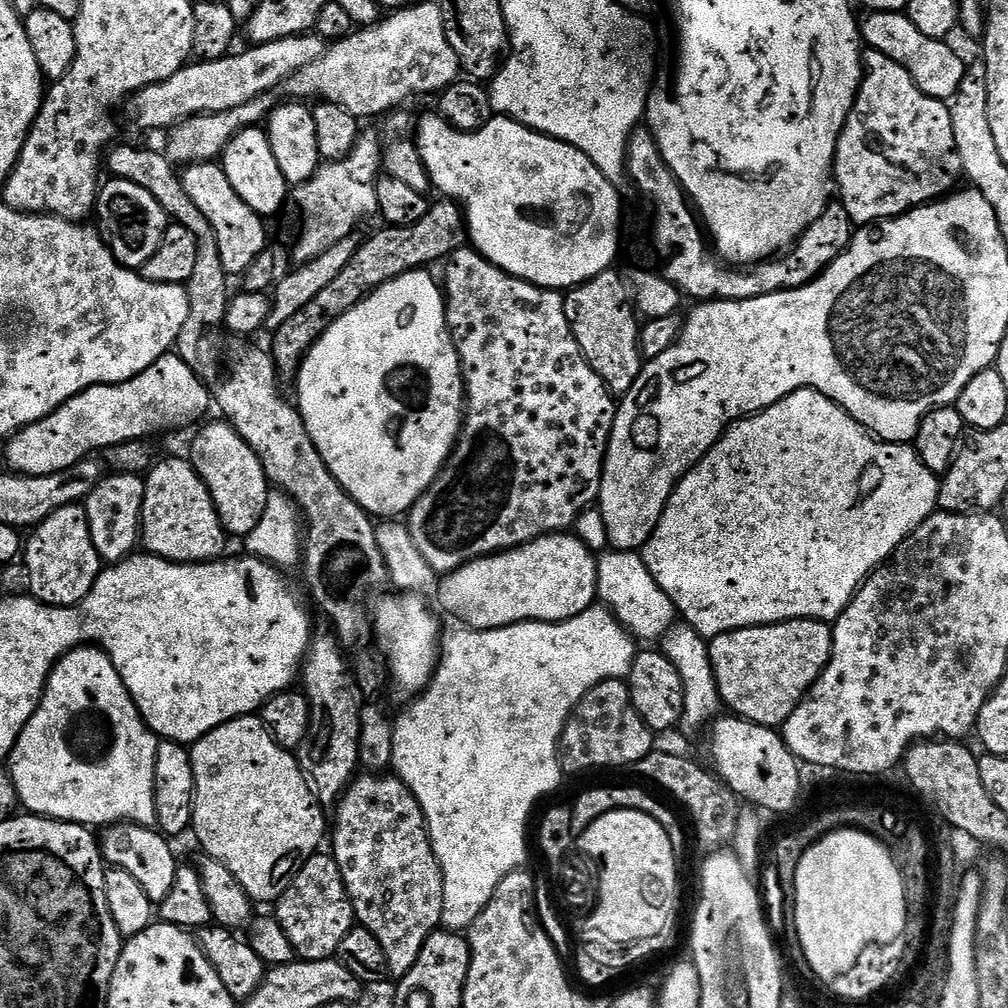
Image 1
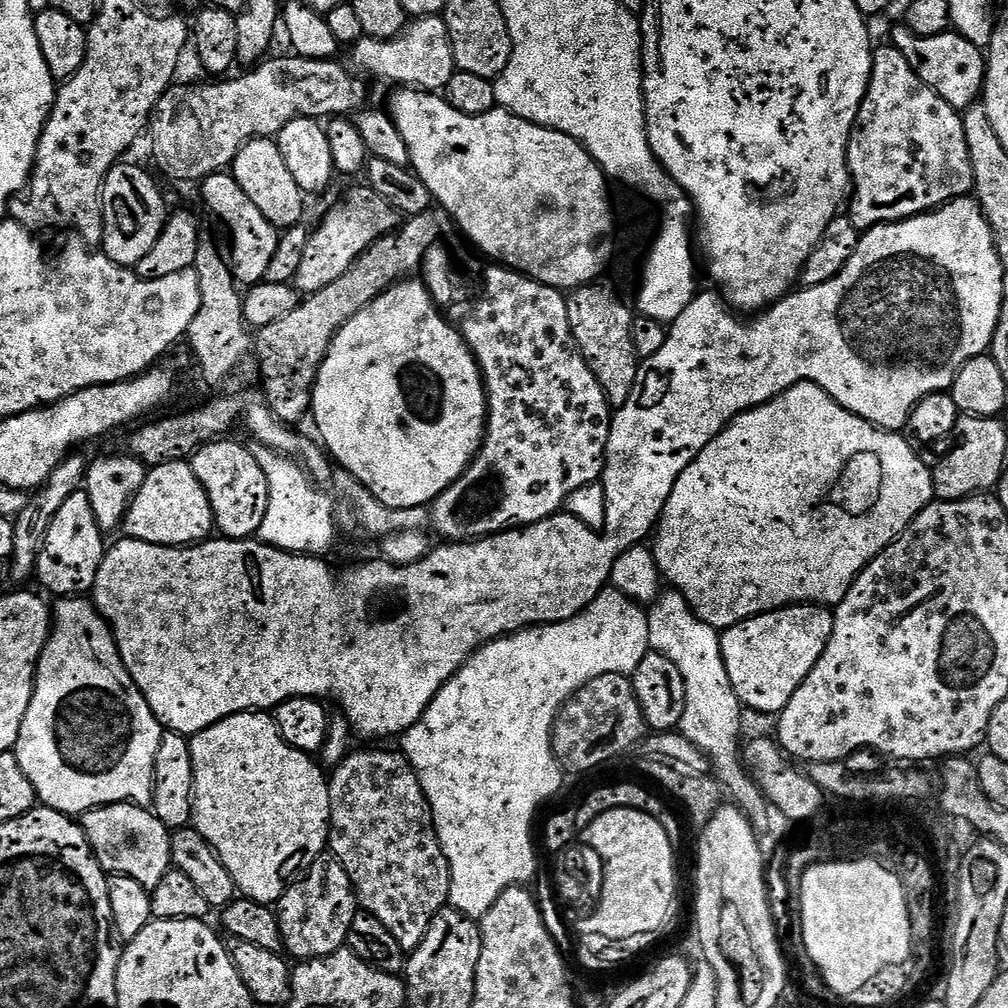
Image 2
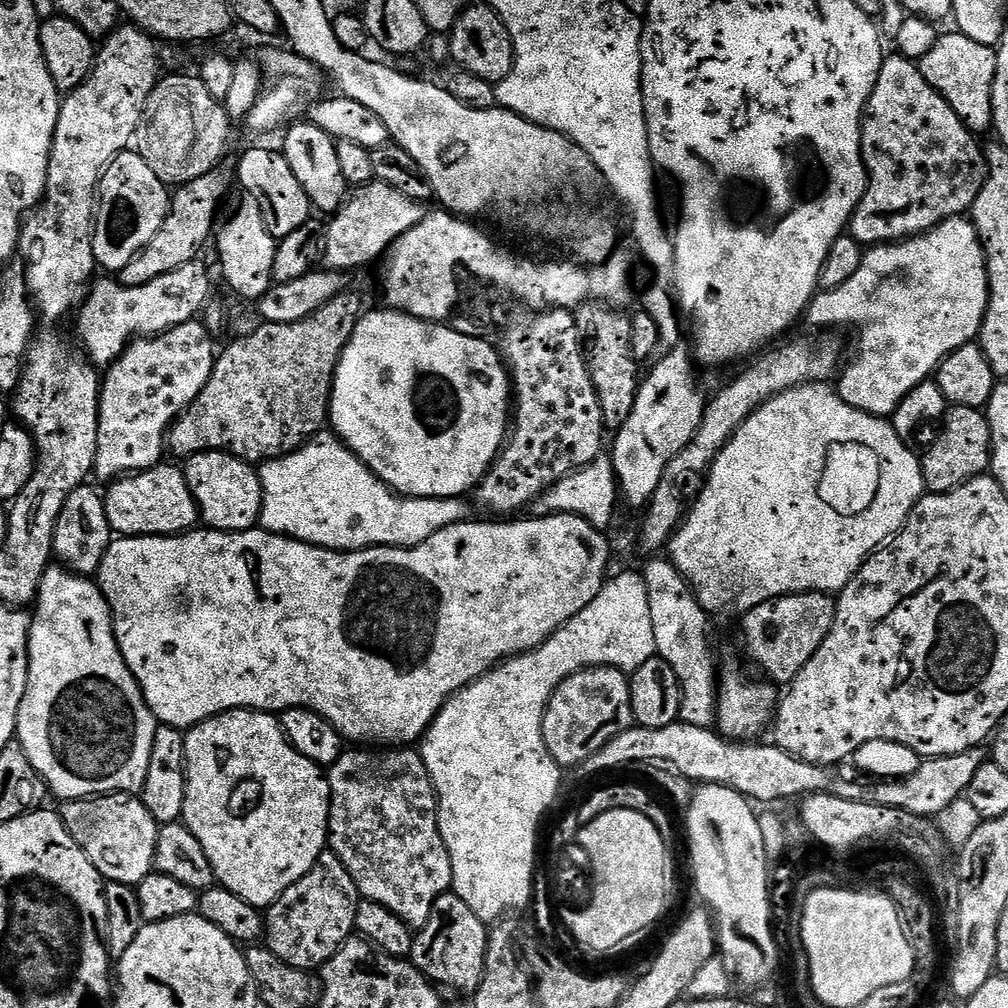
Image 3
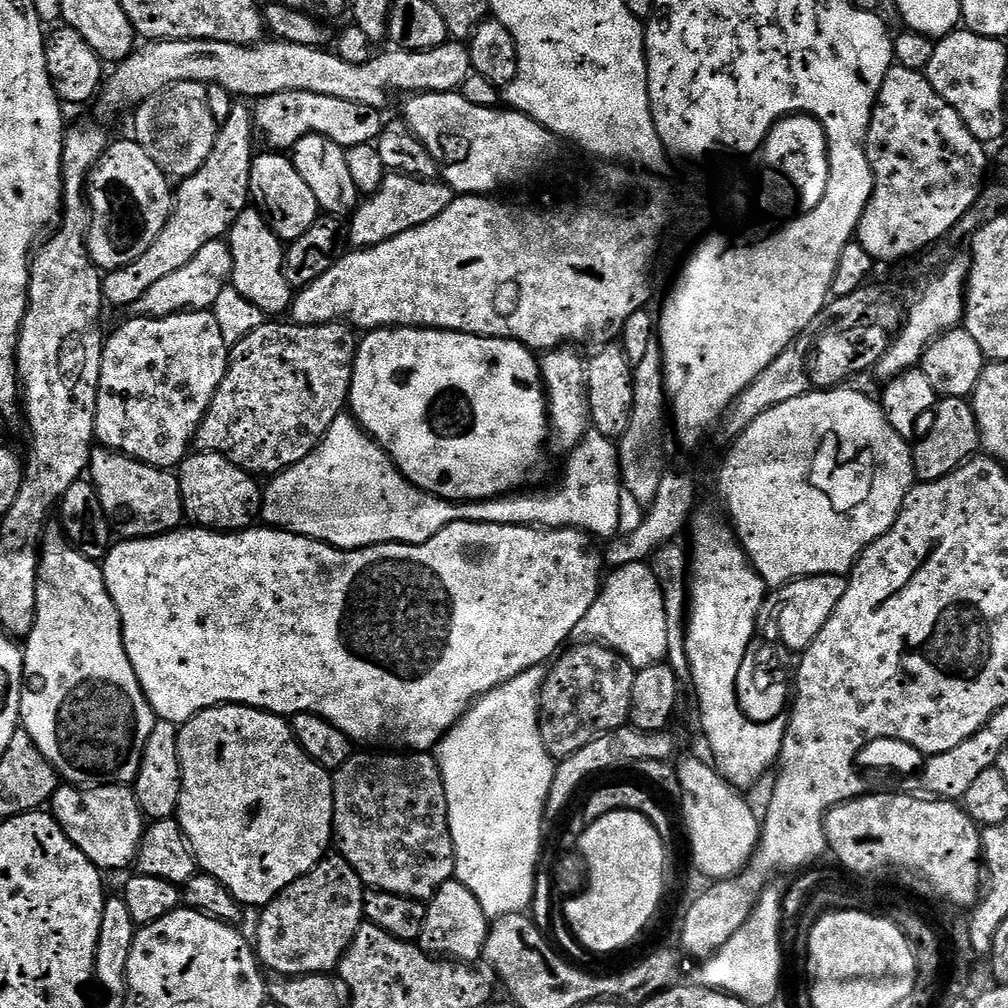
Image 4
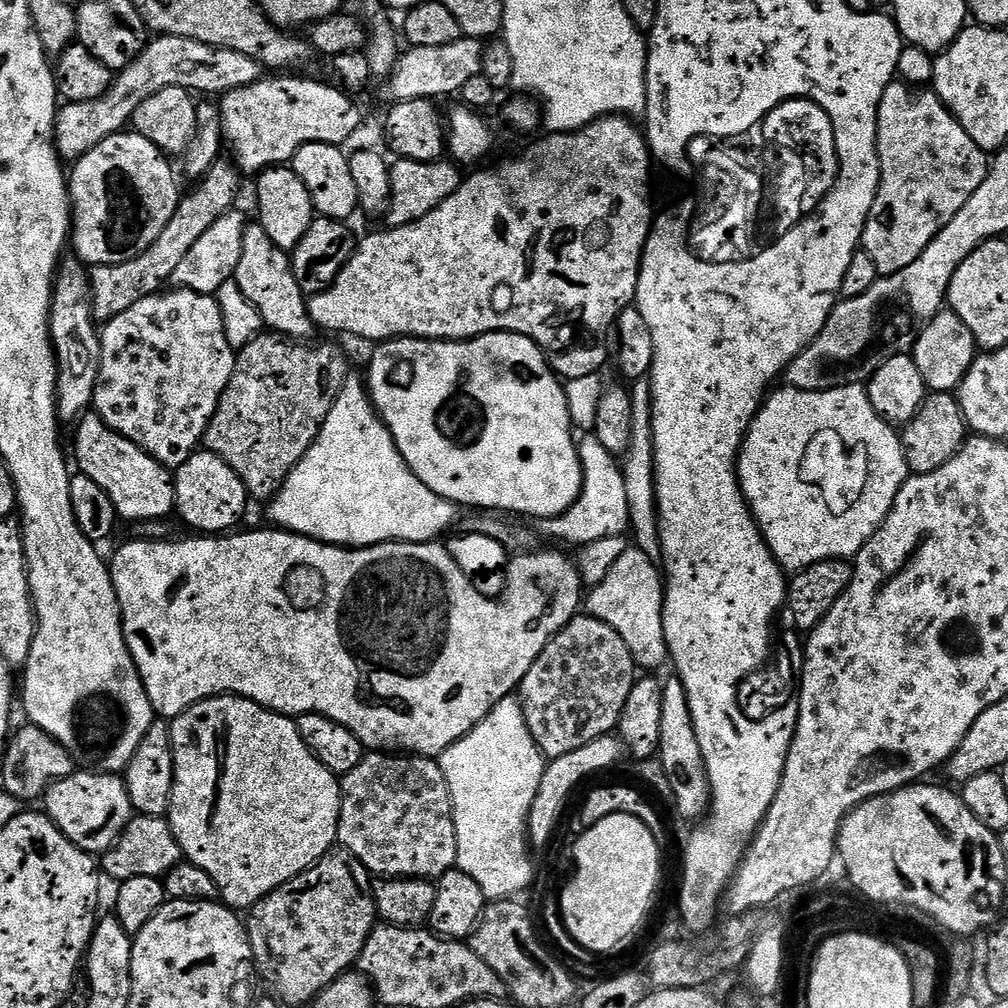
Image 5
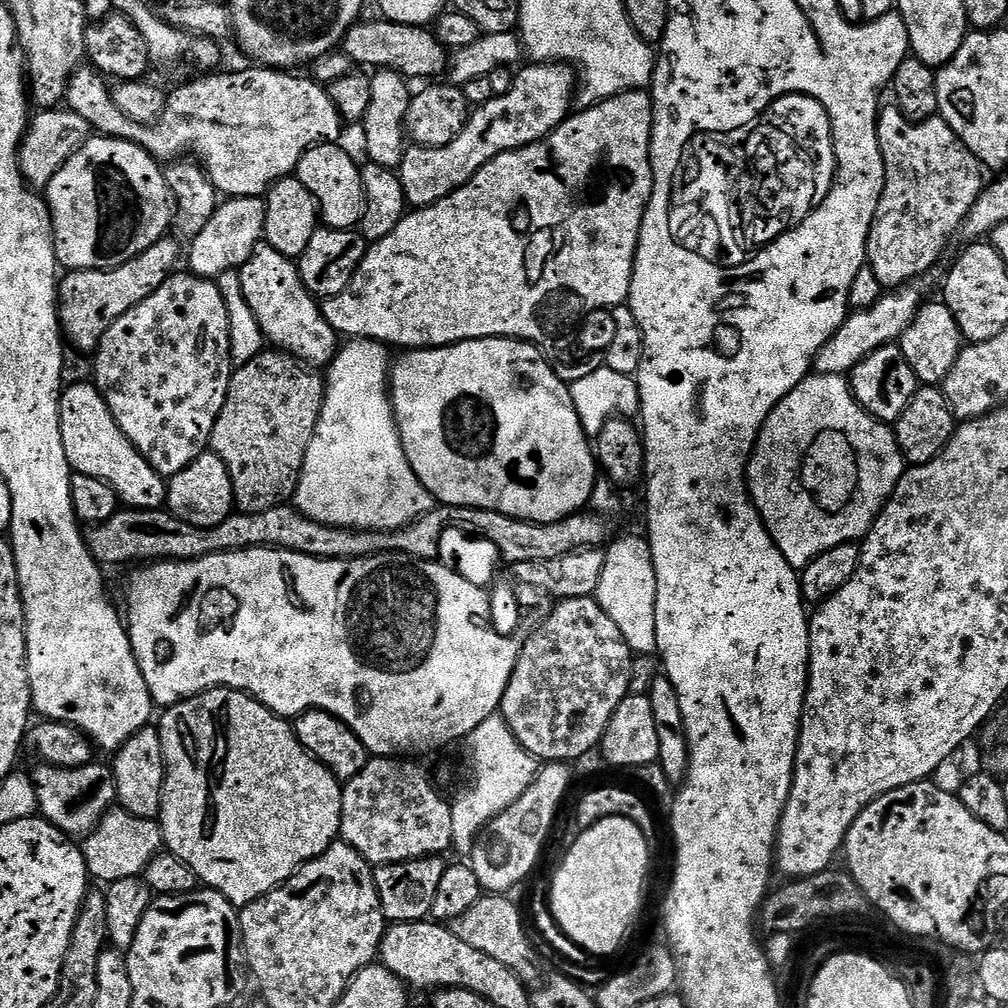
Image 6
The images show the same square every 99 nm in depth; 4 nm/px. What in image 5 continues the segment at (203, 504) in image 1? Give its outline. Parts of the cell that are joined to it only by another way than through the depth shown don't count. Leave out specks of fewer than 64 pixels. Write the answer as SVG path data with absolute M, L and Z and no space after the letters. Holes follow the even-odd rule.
M85 414L80 417L75 428L76 464L80 467L77 469L86 478L98 482L102 490L106 490L121 521L168 520L173 515L176 507L176 481L169 469L134 442L106 426L101 416Z

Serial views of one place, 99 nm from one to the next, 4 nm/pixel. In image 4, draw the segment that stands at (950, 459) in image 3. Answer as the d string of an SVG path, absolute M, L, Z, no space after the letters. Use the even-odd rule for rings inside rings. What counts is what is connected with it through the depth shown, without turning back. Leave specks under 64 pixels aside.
M946 396L937 399L935 409L930 416L931 420L932 425L929 426L928 433L924 437L921 435L912 448L912 474L921 484L938 482L938 478L946 478L946 474L958 470L982 448L978 418L972 409L971 399L963 396Z

